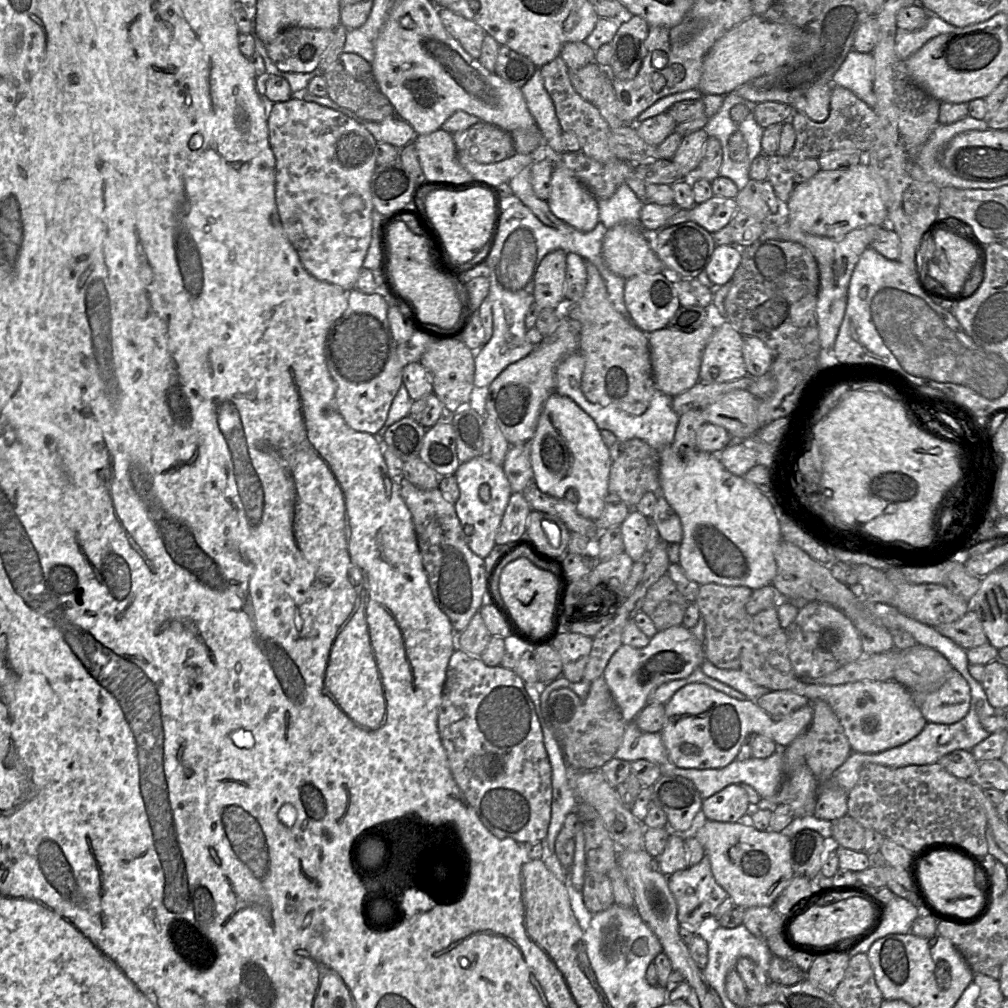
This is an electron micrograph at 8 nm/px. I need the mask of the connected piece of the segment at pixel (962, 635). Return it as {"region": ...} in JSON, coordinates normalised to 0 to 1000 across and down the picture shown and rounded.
{"region":[[[963,604],[949,616],[928,623],[957,645],[980,638],[974,618],[968,607]]]}

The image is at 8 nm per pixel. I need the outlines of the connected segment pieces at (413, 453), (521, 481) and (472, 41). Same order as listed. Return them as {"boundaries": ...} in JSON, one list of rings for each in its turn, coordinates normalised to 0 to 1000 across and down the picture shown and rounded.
{"boundaries":[[[[402,413],[383,427],[381,438],[401,458],[416,453],[422,431],[423,424],[408,413]]],[[[525,439],[506,442],[499,459],[499,466],[508,488],[519,489],[522,483],[529,478]]],[[[436,8],[436,17],[444,34],[452,39],[463,53],[474,59],[482,35],[481,30],[444,8]]]]}

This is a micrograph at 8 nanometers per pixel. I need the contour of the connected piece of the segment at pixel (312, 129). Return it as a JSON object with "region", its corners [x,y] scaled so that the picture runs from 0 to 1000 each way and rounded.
{"region":[[[291,96],[272,103],[266,127],[274,158],[273,194],[281,227],[306,271],[347,290],[353,286],[369,236],[368,178],[374,166],[375,141],[360,124],[342,113]]]}

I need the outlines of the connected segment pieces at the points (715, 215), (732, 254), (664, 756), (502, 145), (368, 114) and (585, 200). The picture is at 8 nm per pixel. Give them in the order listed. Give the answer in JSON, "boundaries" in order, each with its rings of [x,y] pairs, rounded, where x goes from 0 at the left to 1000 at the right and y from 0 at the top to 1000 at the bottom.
{"boundaries":[[[[708,194],[701,199],[690,202],[685,209],[685,218],[704,231],[709,231],[722,223],[732,207],[728,196]]],[[[710,244],[699,269],[706,281],[716,284],[724,279],[736,258],[733,245]]],[[[630,714],[622,716],[617,737],[609,751],[623,756],[640,753],[654,760],[666,758],[656,728],[636,725]]],[[[475,121],[449,134],[453,151],[462,148],[463,154],[477,163],[495,161],[512,152],[507,133],[489,123]]],[[[338,53],[334,60],[321,72],[324,82],[324,95],[335,104],[347,108],[358,117],[378,121],[393,114],[385,97],[377,90],[371,77],[368,63],[352,53]]],[[[551,164],[543,200],[551,214],[574,229],[585,230],[595,219],[593,198],[561,166]]]]}

